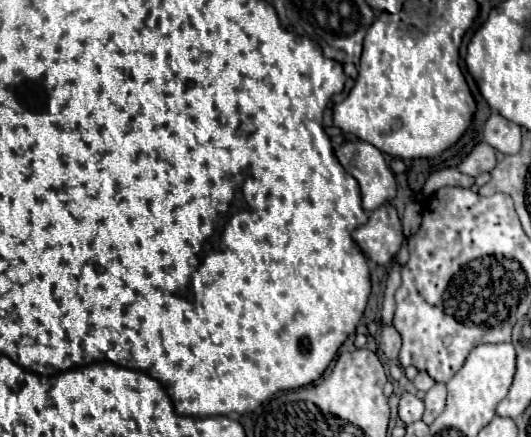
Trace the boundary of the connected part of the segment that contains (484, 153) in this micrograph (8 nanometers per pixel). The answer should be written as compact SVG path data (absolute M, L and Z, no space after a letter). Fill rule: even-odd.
M480 142L464 158L464 162L458 166L458 170L468 176L478 176L480 172L490 172L494 166L496 166L496 150L490 148L486 142Z

